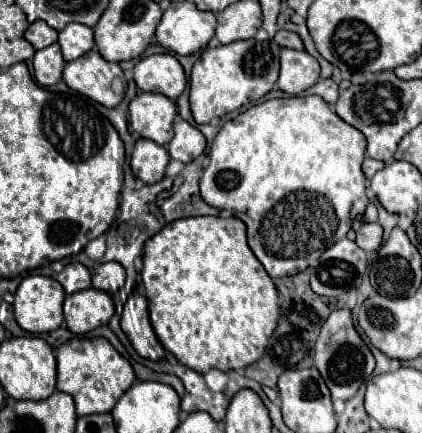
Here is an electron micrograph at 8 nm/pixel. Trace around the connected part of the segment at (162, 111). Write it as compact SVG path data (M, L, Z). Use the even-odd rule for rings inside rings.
M141 93L129 103L129 123L141 137L167 145L173 137L177 105L163 93Z

